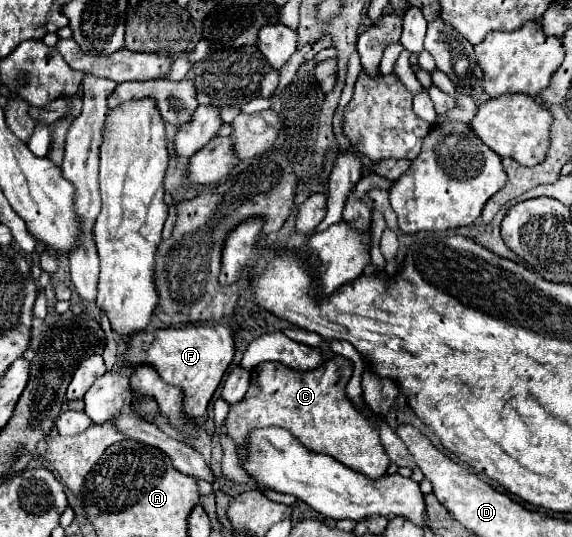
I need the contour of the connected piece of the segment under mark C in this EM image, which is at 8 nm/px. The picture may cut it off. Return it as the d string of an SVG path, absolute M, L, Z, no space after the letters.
M334 355L324 361L318 369L296 371L278 361L266 361L252 369L252 385L244 399L236 405L230 405L226 417L226 429L236 445L240 463L244 463L244 439L248 431L260 427L284 427L310 451L326 453L336 457L342 465L352 471L362 473L368 479L378 479L386 473L390 459L384 453L378 431L370 425L368 419L354 407L346 395L346 385L352 377L352 361Z

